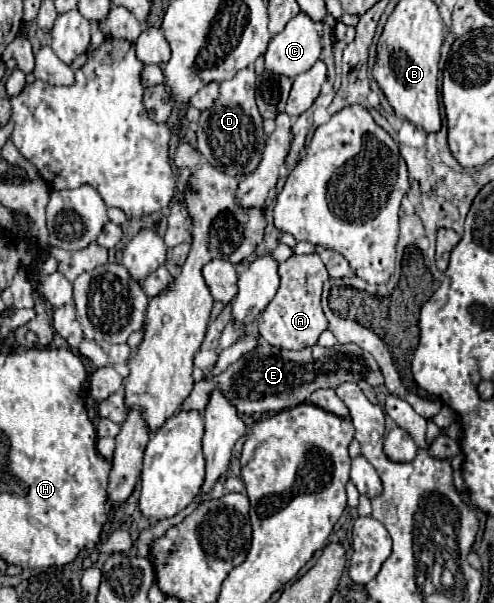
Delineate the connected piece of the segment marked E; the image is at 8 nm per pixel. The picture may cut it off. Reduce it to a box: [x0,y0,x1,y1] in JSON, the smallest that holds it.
[183,342,383,414]

